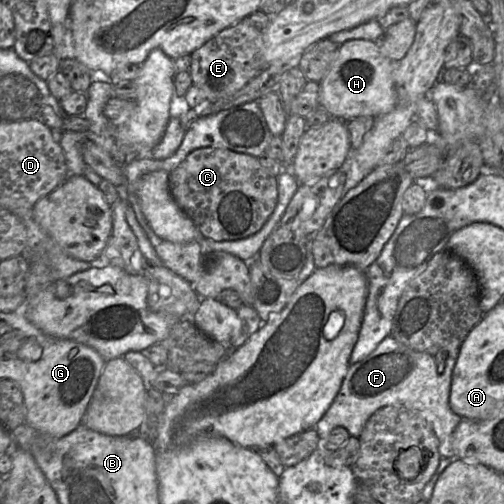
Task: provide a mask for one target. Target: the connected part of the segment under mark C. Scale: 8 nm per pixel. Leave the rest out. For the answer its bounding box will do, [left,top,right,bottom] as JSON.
[169,148,278,241]

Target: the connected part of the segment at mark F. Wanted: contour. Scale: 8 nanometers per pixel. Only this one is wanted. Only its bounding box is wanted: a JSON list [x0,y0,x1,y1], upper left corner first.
[314,335,462,458]

